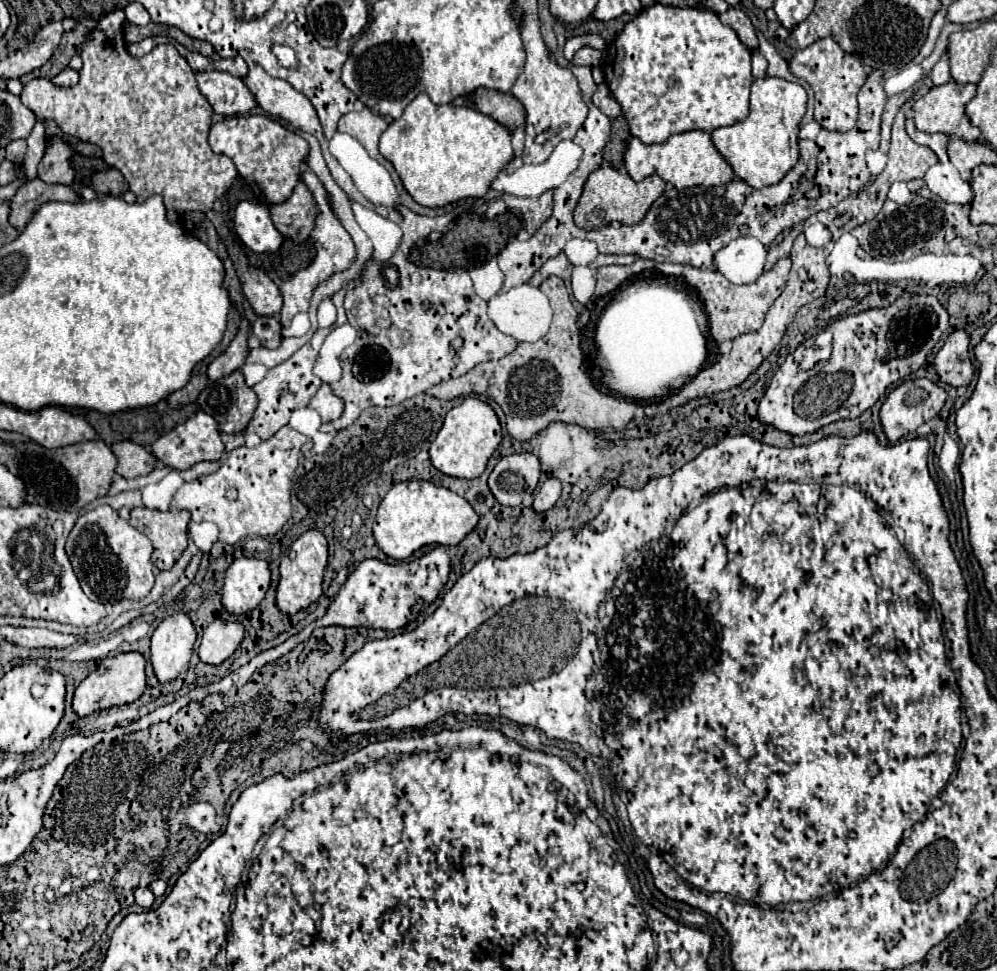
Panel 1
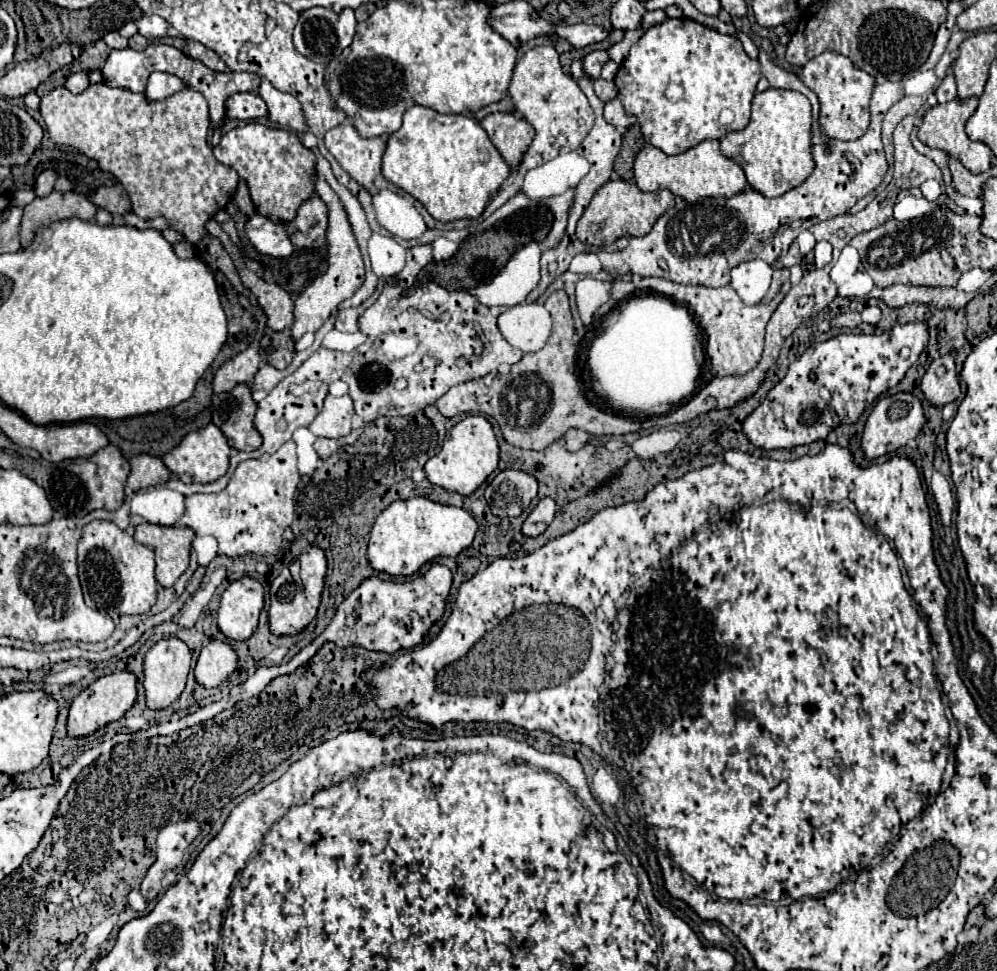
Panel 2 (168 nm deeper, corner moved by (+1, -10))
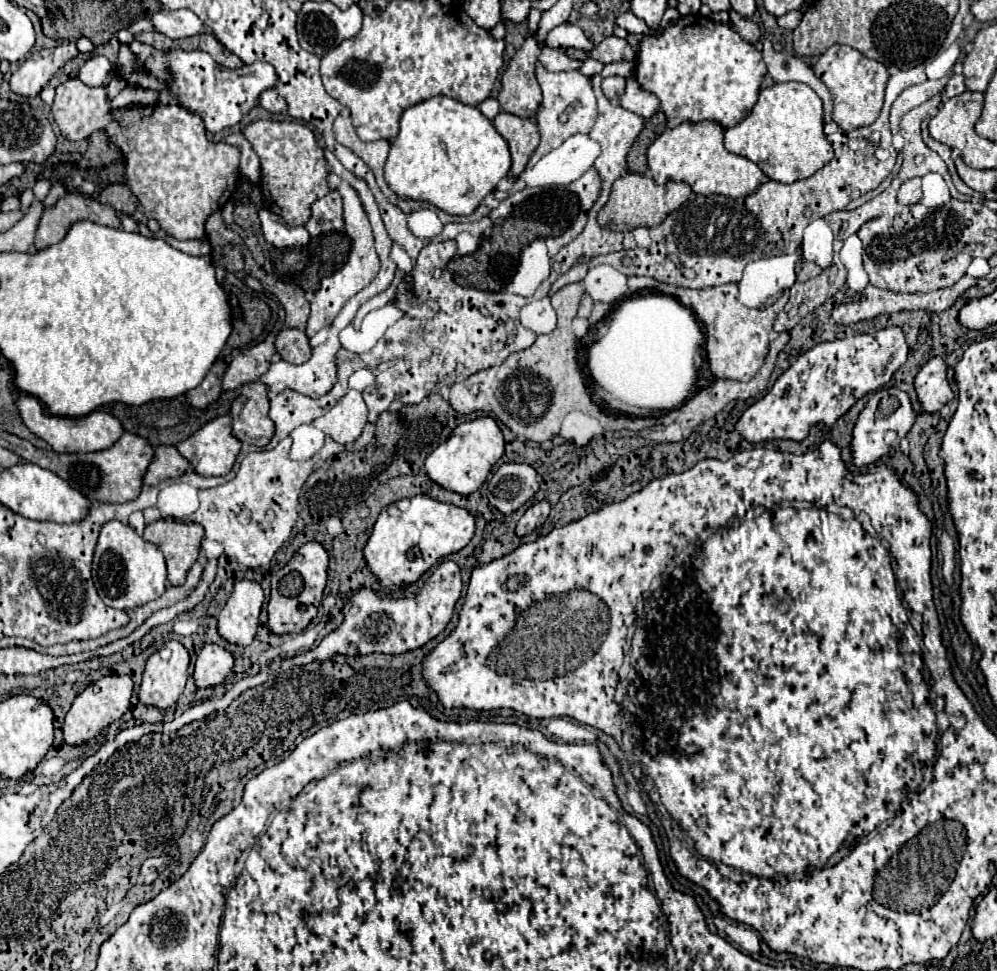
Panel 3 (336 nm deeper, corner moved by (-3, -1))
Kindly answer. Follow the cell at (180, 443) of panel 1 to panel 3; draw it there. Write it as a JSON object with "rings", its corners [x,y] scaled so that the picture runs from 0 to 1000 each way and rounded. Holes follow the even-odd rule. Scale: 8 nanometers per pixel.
{"rings":[[[223,427],[209,434],[177,462],[193,477],[197,487],[211,491],[227,489],[233,483],[241,467],[241,454],[233,448],[231,427]]]}

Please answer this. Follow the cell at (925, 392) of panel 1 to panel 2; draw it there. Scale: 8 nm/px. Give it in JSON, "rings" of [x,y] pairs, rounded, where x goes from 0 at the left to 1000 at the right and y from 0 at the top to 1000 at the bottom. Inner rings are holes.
{"rings":[[[905,404],[905,406],[895,406],[889,410],[883,410],[877,416],[877,420],[869,433],[867,445],[865,445],[865,463],[867,463],[869,474],[883,472],[887,468],[899,465],[901,461],[909,459],[911,453],[917,453],[921,449],[925,439],[927,439],[927,422],[925,422],[925,414],[917,406]]]}

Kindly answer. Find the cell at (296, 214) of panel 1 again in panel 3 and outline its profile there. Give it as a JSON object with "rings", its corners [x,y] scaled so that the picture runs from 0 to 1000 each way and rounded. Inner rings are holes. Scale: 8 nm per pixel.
{"rings":[[[331,197],[323,205],[313,209],[313,221],[307,228],[307,238],[311,244],[319,244],[321,240],[341,239],[345,235],[343,226],[343,203],[339,197]]]}

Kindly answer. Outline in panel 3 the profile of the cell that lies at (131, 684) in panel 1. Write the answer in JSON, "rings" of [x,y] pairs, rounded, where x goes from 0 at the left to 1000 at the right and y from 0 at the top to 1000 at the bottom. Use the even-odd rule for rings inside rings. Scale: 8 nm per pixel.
{"rings":[[[106,695],[98,699],[96,703],[90,703],[72,724],[66,740],[64,740],[64,761],[70,767],[80,767],[88,761],[92,761],[96,755],[100,755],[104,749],[108,749],[112,743],[120,740],[128,728],[130,728],[130,718],[132,718],[132,697],[130,695]]]}

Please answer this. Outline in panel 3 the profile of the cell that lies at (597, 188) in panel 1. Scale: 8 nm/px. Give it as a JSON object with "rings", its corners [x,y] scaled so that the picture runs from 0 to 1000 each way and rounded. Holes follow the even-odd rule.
{"rings":[[[628,178],[624,182],[620,182],[614,191],[612,197],[612,205],[608,207],[608,211],[600,217],[600,232],[612,238],[634,238],[638,234],[658,234],[666,228],[666,223],[674,217],[680,215],[690,201],[694,199],[694,195],[688,195],[688,188],[680,188],[680,186],[670,186],[668,191],[658,191],[656,184],[642,180],[642,178]]]}

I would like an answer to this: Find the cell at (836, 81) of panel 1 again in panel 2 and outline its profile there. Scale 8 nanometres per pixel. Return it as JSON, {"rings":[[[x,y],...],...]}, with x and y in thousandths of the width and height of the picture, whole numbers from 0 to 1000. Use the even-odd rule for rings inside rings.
{"rings":[[[826,54],[814,60],[802,76],[802,82],[820,99],[822,103],[822,134],[830,142],[859,144],[867,140],[873,130],[873,99],[877,93],[877,80],[863,70],[857,70],[851,58],[839,54]]]}

